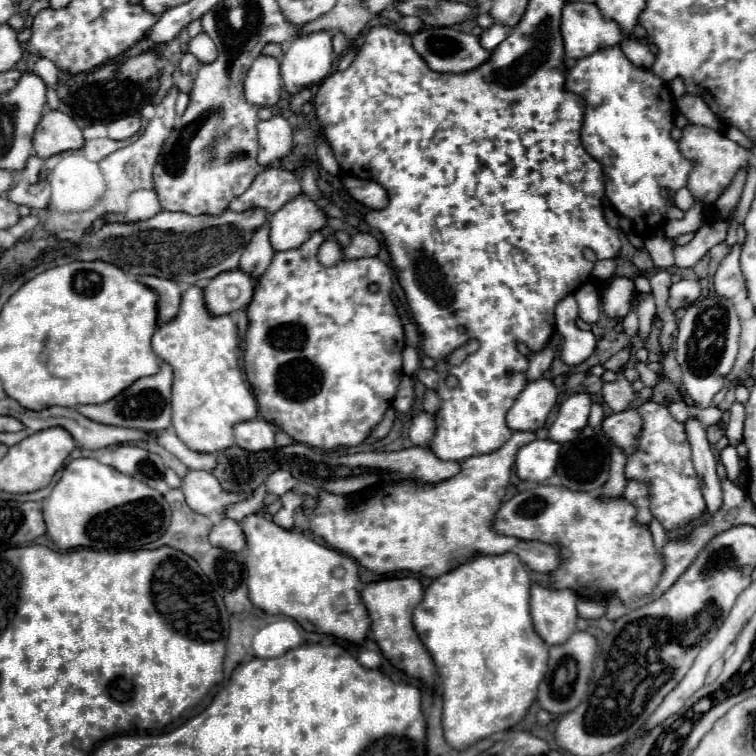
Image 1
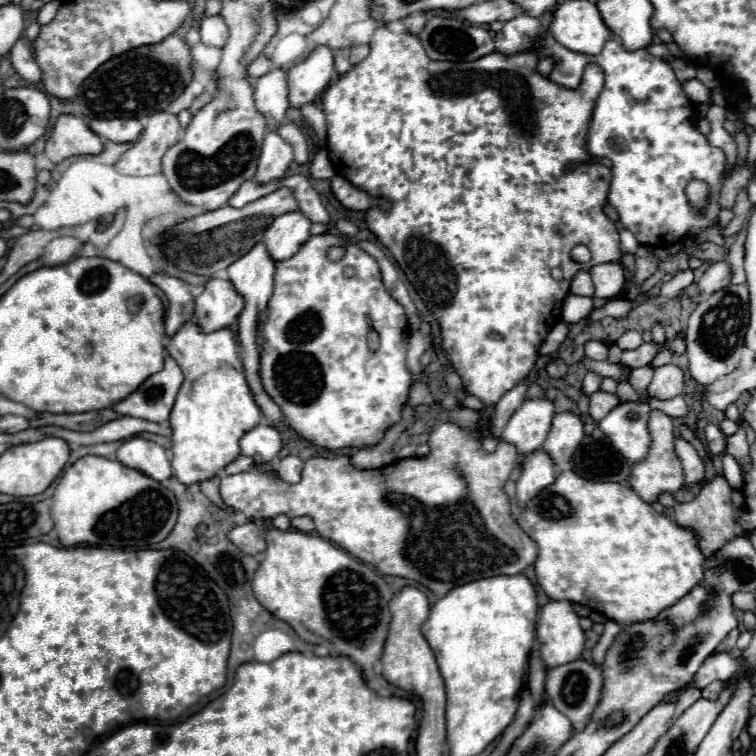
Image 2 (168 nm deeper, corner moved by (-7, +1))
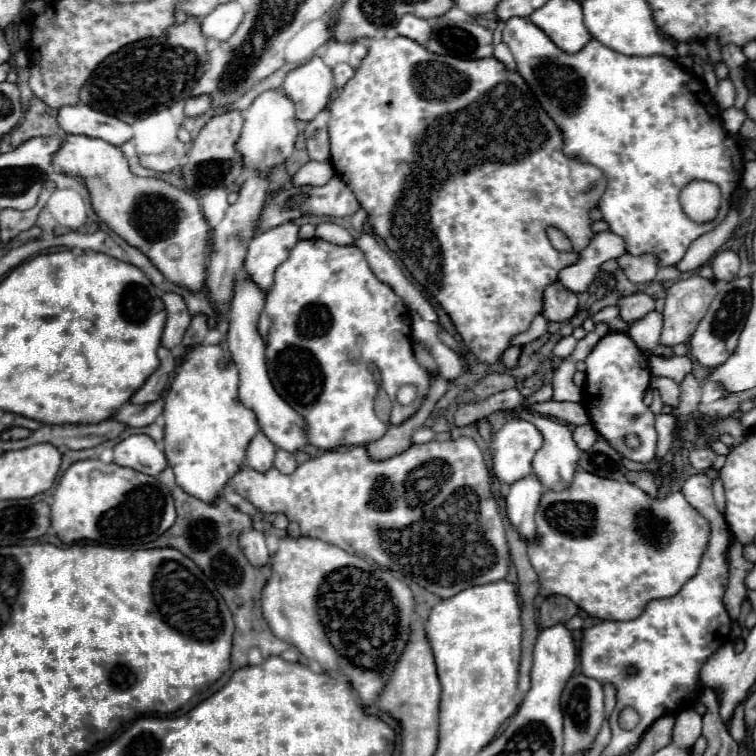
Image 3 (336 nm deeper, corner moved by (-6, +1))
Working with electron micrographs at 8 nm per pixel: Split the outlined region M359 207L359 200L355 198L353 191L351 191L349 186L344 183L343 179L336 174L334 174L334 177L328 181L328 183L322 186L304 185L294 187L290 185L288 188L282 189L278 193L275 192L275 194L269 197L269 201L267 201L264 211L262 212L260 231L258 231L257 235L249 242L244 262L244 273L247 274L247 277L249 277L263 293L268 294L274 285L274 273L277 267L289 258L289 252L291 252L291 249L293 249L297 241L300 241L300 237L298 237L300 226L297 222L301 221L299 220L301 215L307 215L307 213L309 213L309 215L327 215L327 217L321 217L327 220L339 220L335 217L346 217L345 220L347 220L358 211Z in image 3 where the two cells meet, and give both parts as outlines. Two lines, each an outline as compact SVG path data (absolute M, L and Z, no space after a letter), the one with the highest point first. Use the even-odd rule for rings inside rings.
M334 174L334 177L330 181L328 181L328 183L325 183L325 185L322 186L304 185L300 187L294 187L290 185L288 188L282 189L278 193L275 192L275 194L271 195L269 197L269 201L267 201L267 204L264 207L264 211L262 212L260 218L260 231L277 227L277 225L282 225L282 223L289 221L299 222L301 221L299 220L299 217L301 217L301 215L307 215L307 213L309 213L309 215L327 215L327 217L321 217L327 220L339 220L338 218L335 217L346 217L345 220L347 220L349 219L350 216L354 215L356 211L358 211L359 207L360 207L359 200L355 198L353 191L349 189L349 186L347 186L344 183L341 177Z
M285 222L271 229L258 231L247 249L244 273L268 294L274 285L277 267L289 258L289 252L300 241L299 223Z

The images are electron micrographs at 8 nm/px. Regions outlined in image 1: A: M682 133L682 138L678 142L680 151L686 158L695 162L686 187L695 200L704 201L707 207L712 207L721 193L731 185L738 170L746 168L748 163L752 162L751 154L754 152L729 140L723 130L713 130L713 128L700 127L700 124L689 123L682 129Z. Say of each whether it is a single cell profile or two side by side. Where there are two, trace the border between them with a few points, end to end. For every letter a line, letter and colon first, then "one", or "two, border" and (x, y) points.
A: one

